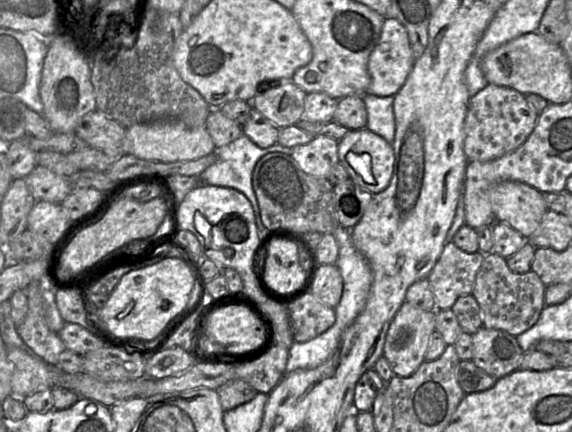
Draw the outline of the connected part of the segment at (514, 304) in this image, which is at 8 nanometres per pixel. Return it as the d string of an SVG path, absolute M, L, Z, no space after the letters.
M491 252L485 254L471 294L480 307L482 327L517 336L538 321L545 306L545 290L546 286L534 271L515 273L509 269L505 258Z

